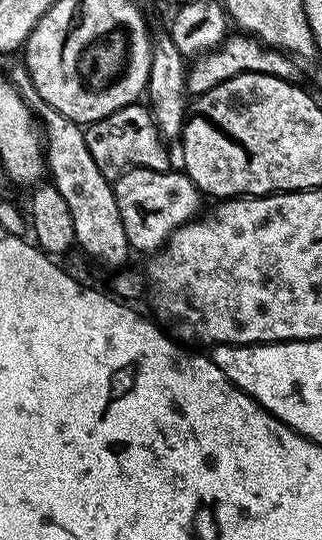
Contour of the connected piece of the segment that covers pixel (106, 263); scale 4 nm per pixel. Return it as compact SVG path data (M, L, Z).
M43 105L40 108L37 115L45 136L46 170L61 197L65 197L69 204L78 250L92 255L103 267L126 268L133 248L129 245L129 237L125 237L125 225L121 225L121 212L117 209L112 180L105 178L101 169L97 169L97 161L93 161L89 145L85 145L84 128L52 107Z

